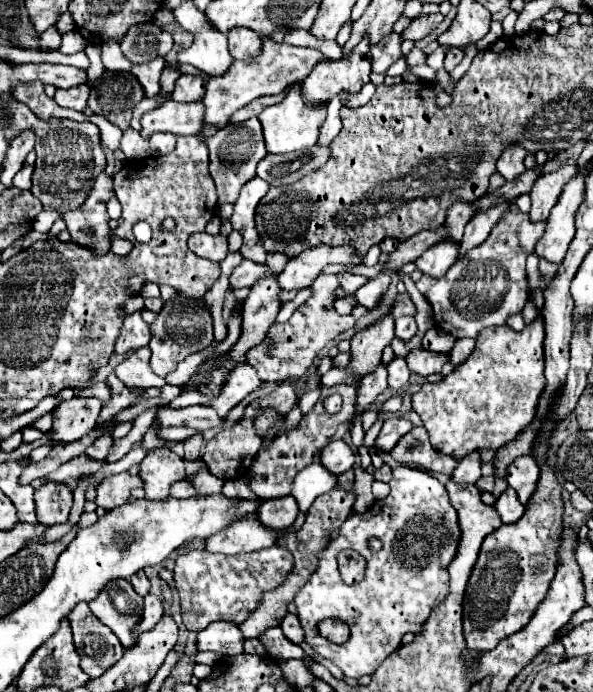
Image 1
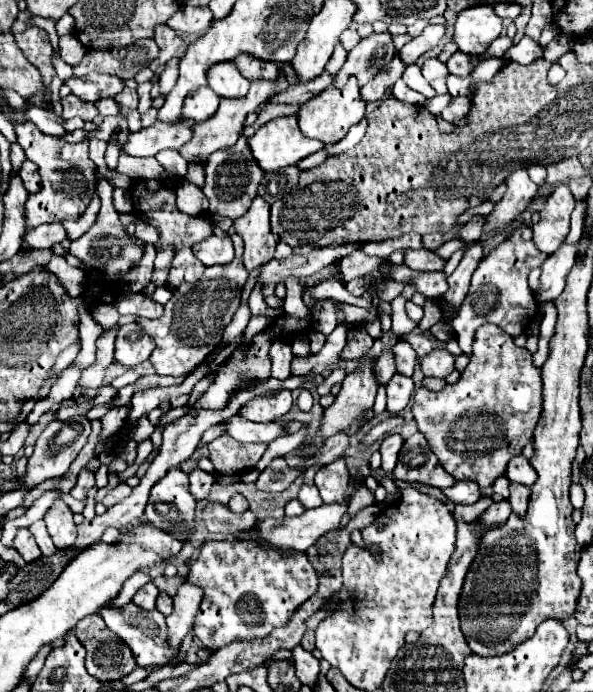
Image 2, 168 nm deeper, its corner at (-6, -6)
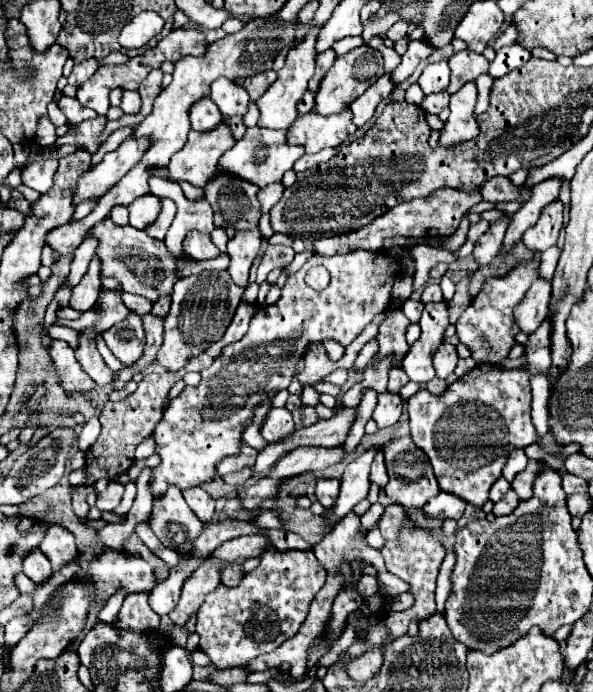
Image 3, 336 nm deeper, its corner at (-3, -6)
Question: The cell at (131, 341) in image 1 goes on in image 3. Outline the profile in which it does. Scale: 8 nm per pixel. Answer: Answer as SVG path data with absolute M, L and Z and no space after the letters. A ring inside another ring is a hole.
M130 314L122 322L114 324L106 332L102 332L102 338L108 344L108 348L112 350L112 354L124 366L132 366L142 356L142 350L146 344L142 318L138 314Z

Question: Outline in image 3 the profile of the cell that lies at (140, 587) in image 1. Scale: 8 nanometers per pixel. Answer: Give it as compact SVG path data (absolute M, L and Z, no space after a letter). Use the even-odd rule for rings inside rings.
M126 596L116 622L118 630L146 632L146 630L156 630L158 626L160 626L160 616L150 608L148 596Z

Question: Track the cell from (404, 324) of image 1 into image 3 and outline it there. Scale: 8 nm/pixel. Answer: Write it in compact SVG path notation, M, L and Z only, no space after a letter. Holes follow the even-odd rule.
M392 368L392 370L390 370L388 390L390 390L392 394L398 394L398 392L400 392L400 388L402 388L406 382L408 382L408 376L404 376L402 368Z

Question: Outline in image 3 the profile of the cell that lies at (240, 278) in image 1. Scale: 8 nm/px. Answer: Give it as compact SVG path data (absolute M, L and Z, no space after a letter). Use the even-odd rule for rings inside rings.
M440 188L426 198L414 198L414 200L396 204L386 214L378 216L376 220L372 220L370 224L366 224L354 232L316 240L316 254L336 256L336 254L348 252L352 248L382 250L382 242L386 238L398 238L398 236L450 236L456 232L464 212L468 212L478 202L482 202L480 192L462 192L462 190L454 190L454 188Z

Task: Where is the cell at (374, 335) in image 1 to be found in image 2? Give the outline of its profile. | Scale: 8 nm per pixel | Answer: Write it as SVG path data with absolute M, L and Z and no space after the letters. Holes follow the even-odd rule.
M363 358L359 368L345 376L341 392L335 402L325 410L321 432L323 436L333 436L341 430L353 434L357 430L363 412L373 406L379 382L375 372L375 362L371 358Z

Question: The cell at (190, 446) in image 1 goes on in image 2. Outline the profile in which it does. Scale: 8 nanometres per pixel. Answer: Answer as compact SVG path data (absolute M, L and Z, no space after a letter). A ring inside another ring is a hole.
M195 468L191 474L189 474L189 484L191 484L191 492L197 500L205 500L207 494L209 494L209 488L211 484L215 482L215 476L201 470L201 468Z

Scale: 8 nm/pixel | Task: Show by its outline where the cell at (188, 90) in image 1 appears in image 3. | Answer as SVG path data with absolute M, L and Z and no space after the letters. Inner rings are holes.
M206 98L206 100L198 100L192 106L190 122L192 122L192 130L196 130L196 132L210 132L222 122L222 114L216 108L216 104L210 98Z

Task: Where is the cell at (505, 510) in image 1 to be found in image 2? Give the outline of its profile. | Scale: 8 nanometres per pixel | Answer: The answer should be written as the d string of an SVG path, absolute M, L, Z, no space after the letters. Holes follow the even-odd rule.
M511 484L511 494L507 498L507 502L513 508L513 514L517 516L525 516L527 512L527 504L529 504L529 488L523 488L521 484Z

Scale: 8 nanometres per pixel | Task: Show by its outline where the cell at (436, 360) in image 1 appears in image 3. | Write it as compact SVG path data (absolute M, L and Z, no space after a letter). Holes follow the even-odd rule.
M442 342L440 348L436 350L434 356L434 368L436 368L436 376L438 378L446 378L448 374L454 372L458 362L458 354L456 354L456 346L454 344L446 344Z

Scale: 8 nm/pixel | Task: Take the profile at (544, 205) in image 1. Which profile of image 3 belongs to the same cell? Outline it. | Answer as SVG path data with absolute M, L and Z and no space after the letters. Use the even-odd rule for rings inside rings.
M560 202L550 204L540 214L540 220L528 232L524 232L522 242L530 252L544 252L556 244L558 234L562 230L562 210L564 208Z

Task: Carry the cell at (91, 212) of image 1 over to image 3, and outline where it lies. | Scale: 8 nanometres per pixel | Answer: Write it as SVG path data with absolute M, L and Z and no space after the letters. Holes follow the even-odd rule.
M110 218L96 224L96 228L92 228L90 234L94 234L100 240L96 254L102 260L102 274L120 280L124 292L144 296L150 302L152 300L156 302L160 296L170 296L172 294L172 286L176 284L176 280L182 278L178 274L176 260L178 258L190 258L184 252L180 256L176 256L164 246L164 242L160 242L156 238L150 238L146 232L140 232L140 230L128 226L128 224L126 226L116 226Z

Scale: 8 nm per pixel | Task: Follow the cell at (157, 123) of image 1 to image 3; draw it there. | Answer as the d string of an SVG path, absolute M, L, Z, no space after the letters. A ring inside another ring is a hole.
M128 138L120 148L108 152L100 164L92 166L88 172L84 172L84 176L80 176L74 192L74 204L102 198L140 160L144 148L148 148L148 140Z

